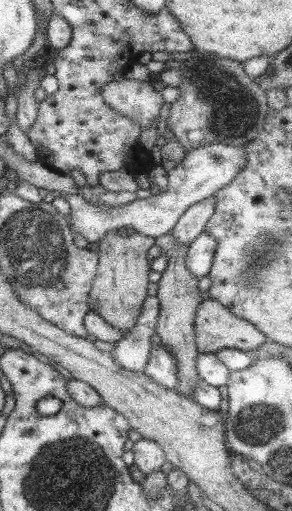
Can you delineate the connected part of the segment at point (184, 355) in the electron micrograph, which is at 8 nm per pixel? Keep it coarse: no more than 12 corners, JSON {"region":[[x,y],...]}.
{"region":[[155,238],[169,256],[157,283],[156,333],[176,360],[179,395],[197,375],[195,316],[203,301],[188,246]]}

